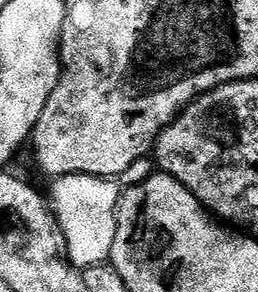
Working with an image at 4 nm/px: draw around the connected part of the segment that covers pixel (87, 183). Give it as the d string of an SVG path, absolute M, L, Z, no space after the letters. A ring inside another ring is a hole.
M61 175L53 178L50 206L64 235L66 258L73 267L98 267L112 258L116 232L116 207L120 204L122 187L112 177L99 175Z

